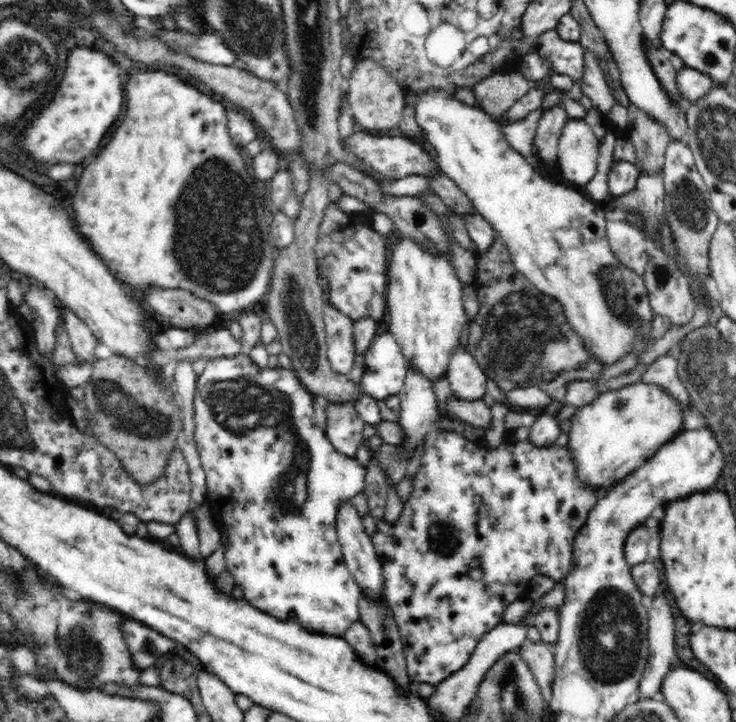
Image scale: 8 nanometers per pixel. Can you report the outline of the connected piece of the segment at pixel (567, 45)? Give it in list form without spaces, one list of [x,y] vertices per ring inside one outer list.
[[[555,29],[538,36],[534,52],[550,61],[550,74],[567,74],[574,81],[580,81],[584,74],[584,47],[579,42],[562,40]]]

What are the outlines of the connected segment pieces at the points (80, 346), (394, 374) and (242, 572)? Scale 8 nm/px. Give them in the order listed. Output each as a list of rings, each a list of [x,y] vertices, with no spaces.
[[[60,307],[60,314],[78,365],[92,362],[95,358],[97,338],[72,310]]]
[[[390,332],[374,337],[369,350],[364,354],[364,363],[366,363],[366,368],[360,383],[365,394],[372,396],[377,401],[399,394],[404,384],[404,378],[406,378],[408,365],[402,348]]]
[[[248,353],[234,357],[215,357],[207,362],[203,373],[196,380],[194,390],[194,423],[196,429],[194,440],[201,460],[202,468],[205,472],[207,490],[205,498],[209,501],[209,506],[214,506],[212,512],[218,516],[215,521],[221,527],[221,542],[225,544],[224,553],[226,566],[230,572],[234,583],[242,586],[243,599],[254,608],[281,620],[282,622],[296,622],[302,628],[312,634],[329,634],[343,638],[352,622],[359,620],[358,600],[361,596],[361,588],[352,579],[350,570],[346,566],[341,544],[336,532],[336,514],[338,514],[338,504],[358,496],[365,487],[366,468],[362,467],[356,458],[347,457],[336,451],[334,445],[325,435],[315,421],[314,408],[312,403],[313,395],[297,379],[297,376],[290,368],[260,368],[250,358]]]

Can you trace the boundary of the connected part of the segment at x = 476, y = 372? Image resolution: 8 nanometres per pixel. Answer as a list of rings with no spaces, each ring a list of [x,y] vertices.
[[[460,343],[456,347],[446,374],[451,396],[466,402],[483,400],[487,392],[486,374],[469,350],[461,347]]]

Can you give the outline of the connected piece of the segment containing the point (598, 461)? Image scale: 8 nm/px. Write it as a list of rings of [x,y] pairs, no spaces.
[[[635,383],[600,393],[590,404],[578,407],[571,417],[567,447],[572,452],[577,477],[598,492],[600,488],[613,488],[684,430],[682,416],[685,411],[679,408],[679,402],[665,388],[657,384]]]

